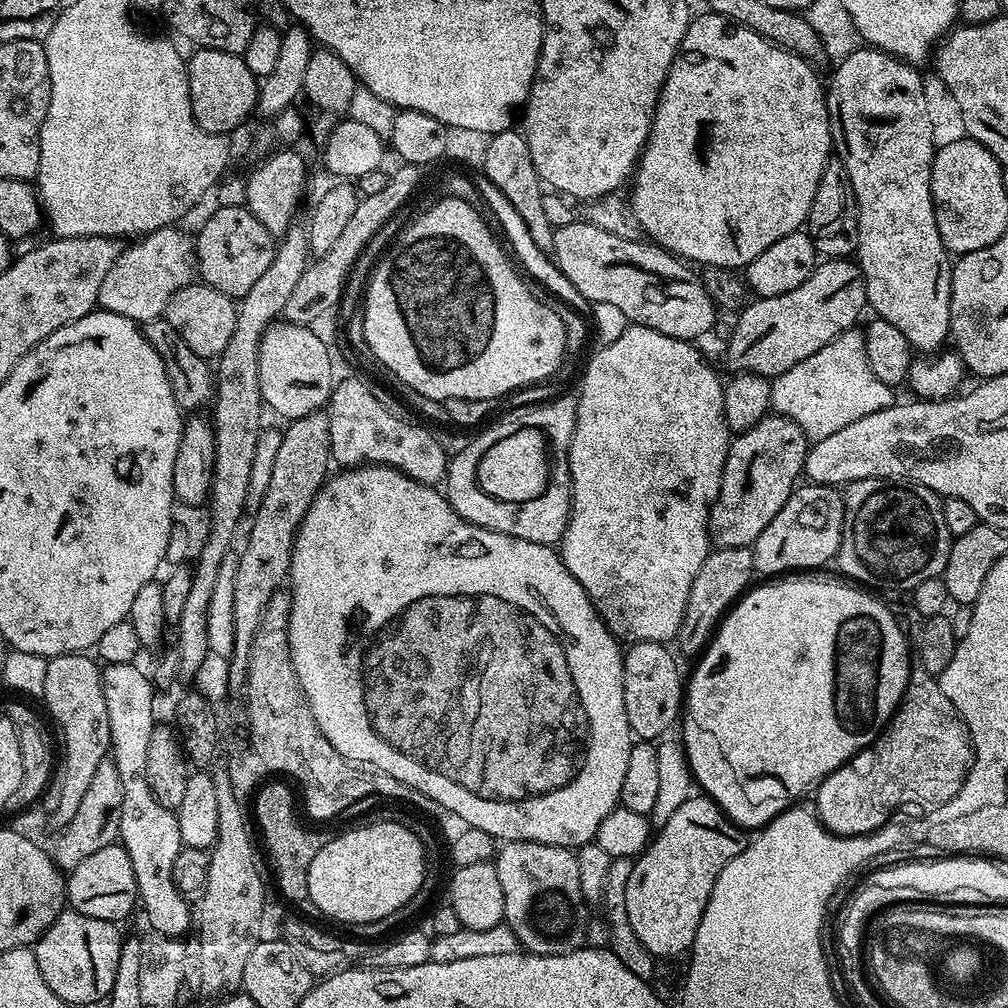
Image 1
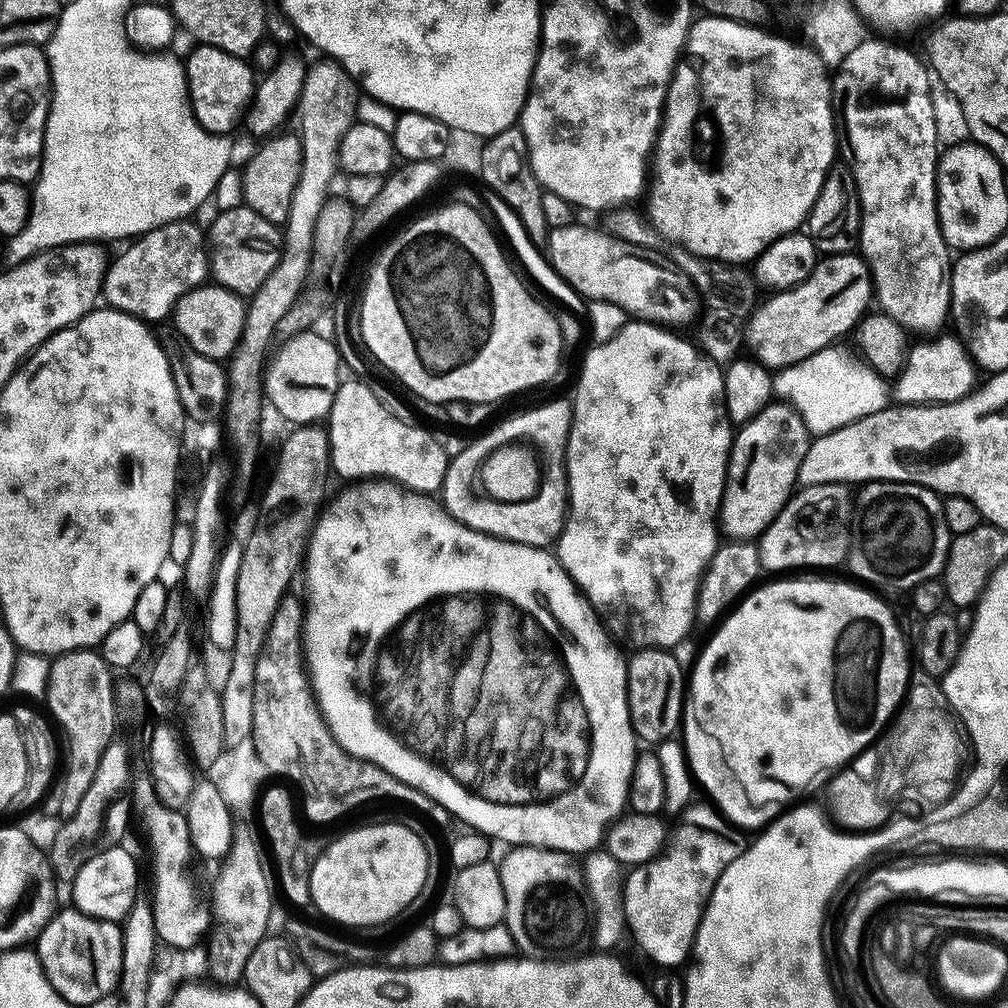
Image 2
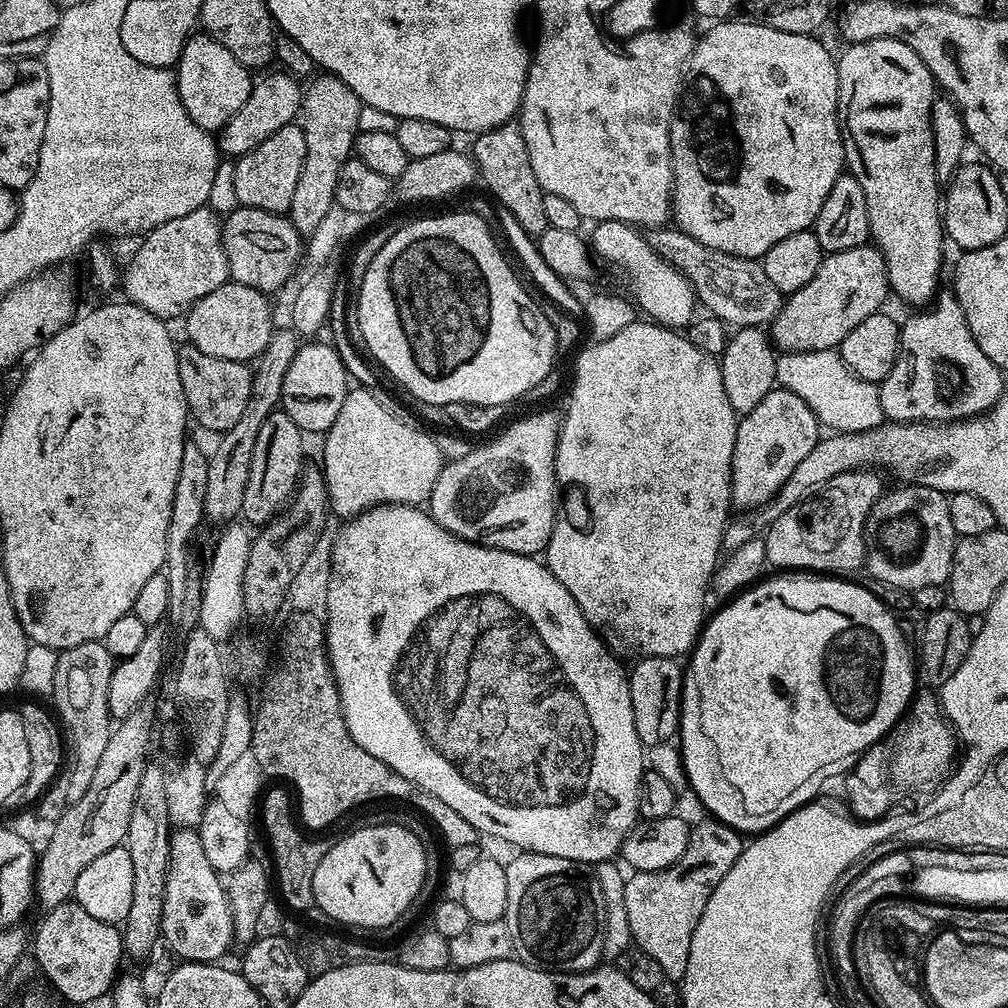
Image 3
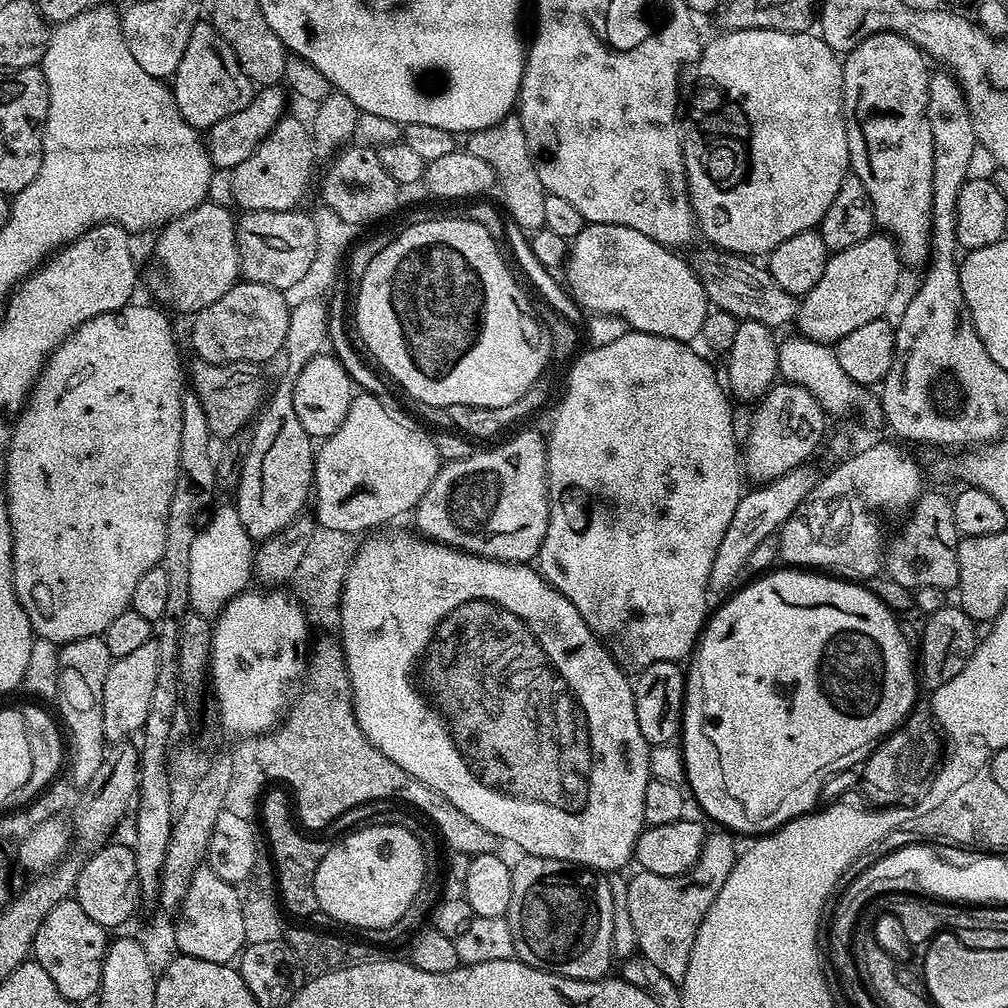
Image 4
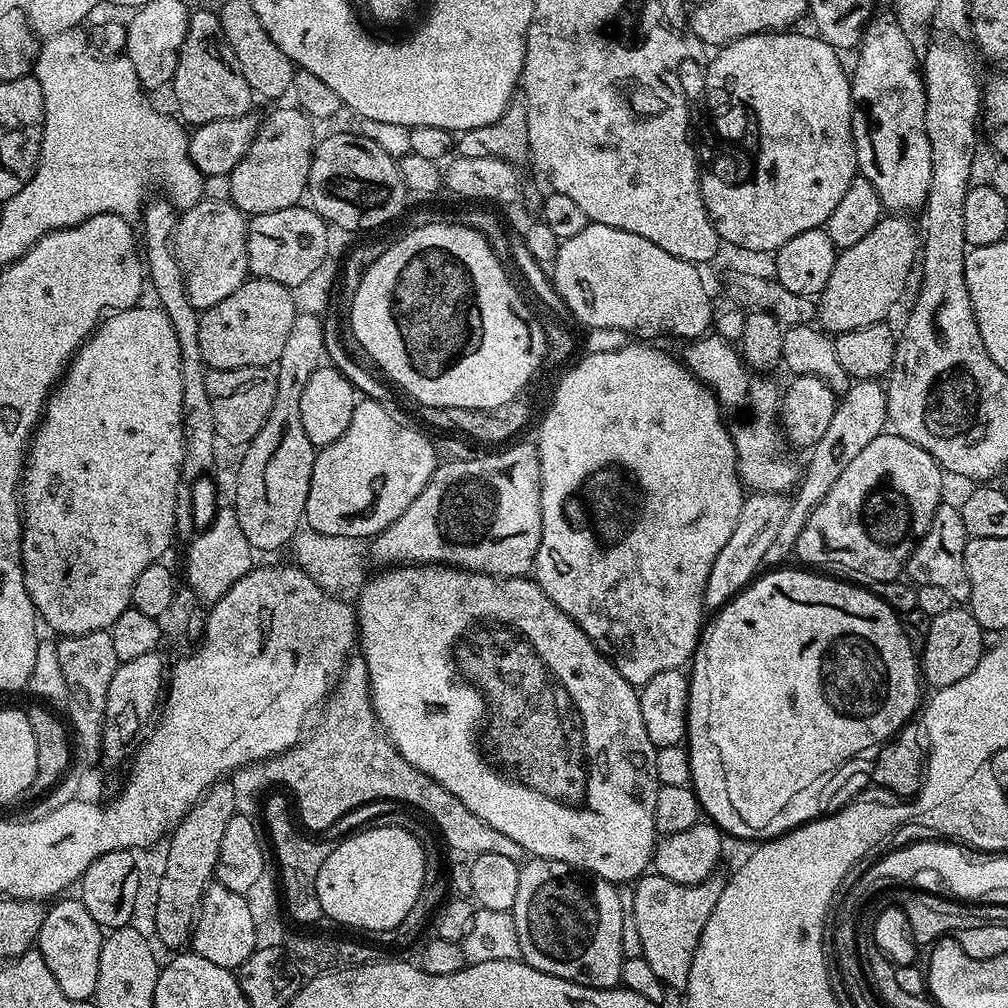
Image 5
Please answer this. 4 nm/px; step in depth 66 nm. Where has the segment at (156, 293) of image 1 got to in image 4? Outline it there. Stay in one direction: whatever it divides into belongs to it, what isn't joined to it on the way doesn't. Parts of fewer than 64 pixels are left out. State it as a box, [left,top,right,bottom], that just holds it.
[156,202,238,313]

